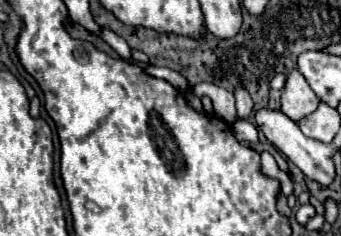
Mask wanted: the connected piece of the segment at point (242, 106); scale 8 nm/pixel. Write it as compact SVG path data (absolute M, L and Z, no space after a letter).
M238 87L236 93L236 109L238 109L238 117L240 119L248 119L252 113L254 113L254 105L252 105L252 99L250 95L244 91L244 87Z

